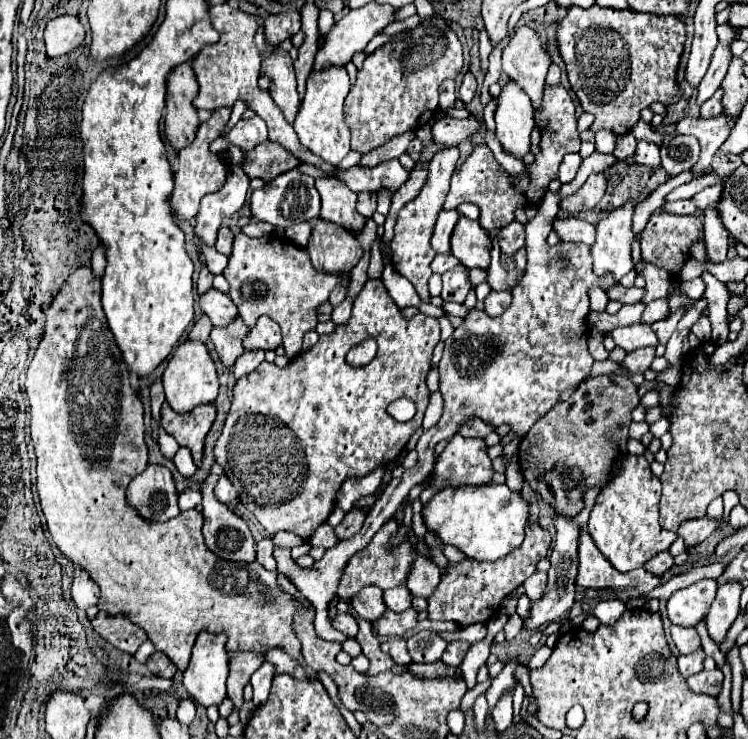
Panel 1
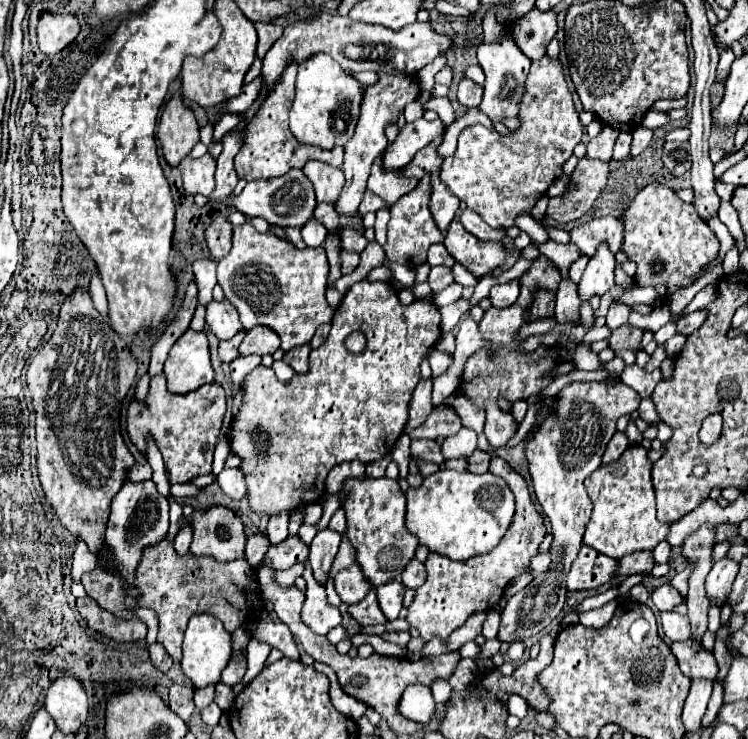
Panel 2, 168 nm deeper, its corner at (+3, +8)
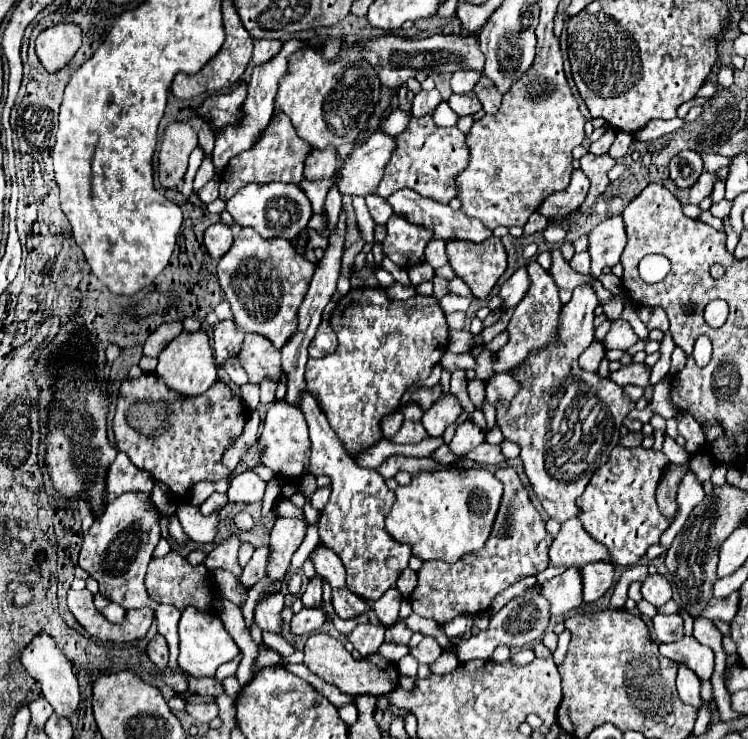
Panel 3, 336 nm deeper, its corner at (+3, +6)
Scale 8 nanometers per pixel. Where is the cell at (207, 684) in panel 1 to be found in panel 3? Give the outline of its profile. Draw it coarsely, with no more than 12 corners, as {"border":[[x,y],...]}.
{"border":[[187,607],[177,665],[213,677],[239,647],[215,613]]}

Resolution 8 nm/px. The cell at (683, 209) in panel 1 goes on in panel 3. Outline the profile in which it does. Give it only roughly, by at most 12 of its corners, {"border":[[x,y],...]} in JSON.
{"border":[[729,167],[703,171],[691,187],[689,201],[699,205],[711,195],[717,179],[725,181]]}

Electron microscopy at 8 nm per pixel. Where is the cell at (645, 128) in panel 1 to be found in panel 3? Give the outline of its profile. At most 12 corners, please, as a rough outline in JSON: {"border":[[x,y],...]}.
{"border":[[717,153],[703,155],[705,169],[715,173],[717,169],[729,165],[731,157]]}

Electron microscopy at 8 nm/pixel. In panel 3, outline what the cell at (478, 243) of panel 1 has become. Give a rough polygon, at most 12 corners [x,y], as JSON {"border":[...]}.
{"border":[[497,237],[447,241],[455,275],[485,299],[507,269]]}

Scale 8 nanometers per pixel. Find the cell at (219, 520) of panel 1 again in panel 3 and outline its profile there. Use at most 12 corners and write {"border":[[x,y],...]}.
{"border":[[239,539],[227,541],[207,553],[203,563],[209,571],[221,567],[239,577]]}

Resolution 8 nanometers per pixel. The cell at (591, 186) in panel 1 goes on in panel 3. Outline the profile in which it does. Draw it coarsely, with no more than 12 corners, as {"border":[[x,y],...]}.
{"border":[[583,155],[581,169],[591,189],[569,217],[579,217],[607,189],[607,171],[615,165],[611,155]]}

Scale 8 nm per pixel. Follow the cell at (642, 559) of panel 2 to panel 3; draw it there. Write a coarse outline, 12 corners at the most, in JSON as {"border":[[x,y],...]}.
{"border":[[611,563],[581,567],[583,603],[597,601],[613,581]]}

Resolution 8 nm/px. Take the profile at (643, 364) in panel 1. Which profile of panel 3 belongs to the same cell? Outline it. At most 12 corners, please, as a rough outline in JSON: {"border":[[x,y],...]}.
{"border":[[623,319],[611,323],[603,347],[627,349],[639,341]]}

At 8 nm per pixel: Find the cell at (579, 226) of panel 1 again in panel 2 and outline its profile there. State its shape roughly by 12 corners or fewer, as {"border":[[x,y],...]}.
{"border":[[617,217],[591,219],[569,231],[571,241],[591,257],[607,241],[617,253],[623,223]]}

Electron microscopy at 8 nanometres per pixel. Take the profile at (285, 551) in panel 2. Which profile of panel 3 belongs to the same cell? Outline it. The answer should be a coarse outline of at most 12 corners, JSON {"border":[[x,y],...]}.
{"border":[[259,547],[241,573],[243,587],[265,577],[269,547]]}

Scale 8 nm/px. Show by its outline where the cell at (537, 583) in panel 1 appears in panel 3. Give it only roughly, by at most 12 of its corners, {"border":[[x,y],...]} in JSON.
{"border":[[567,519],[549,549],[549,565],[611,563],[579,519]]}

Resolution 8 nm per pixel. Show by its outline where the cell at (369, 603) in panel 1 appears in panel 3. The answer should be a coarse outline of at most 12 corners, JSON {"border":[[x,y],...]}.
{"border":[[323,543],[311,561],[333,589],[345,587],[341,559]]}

